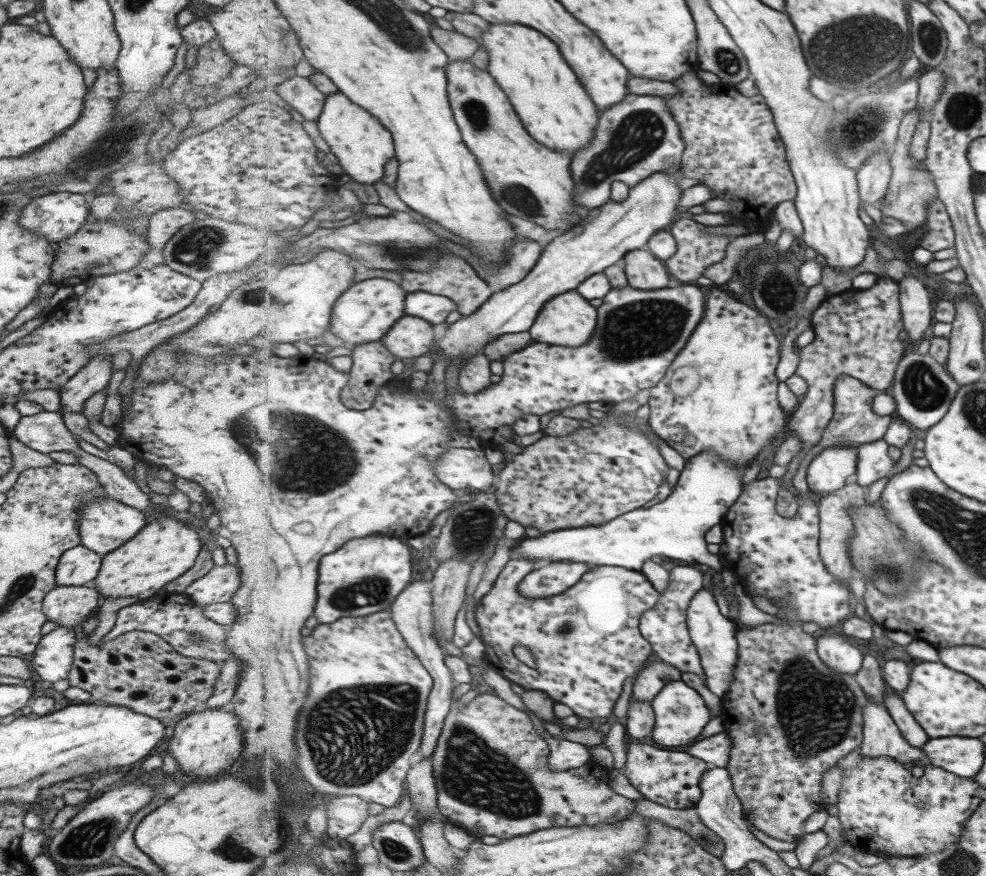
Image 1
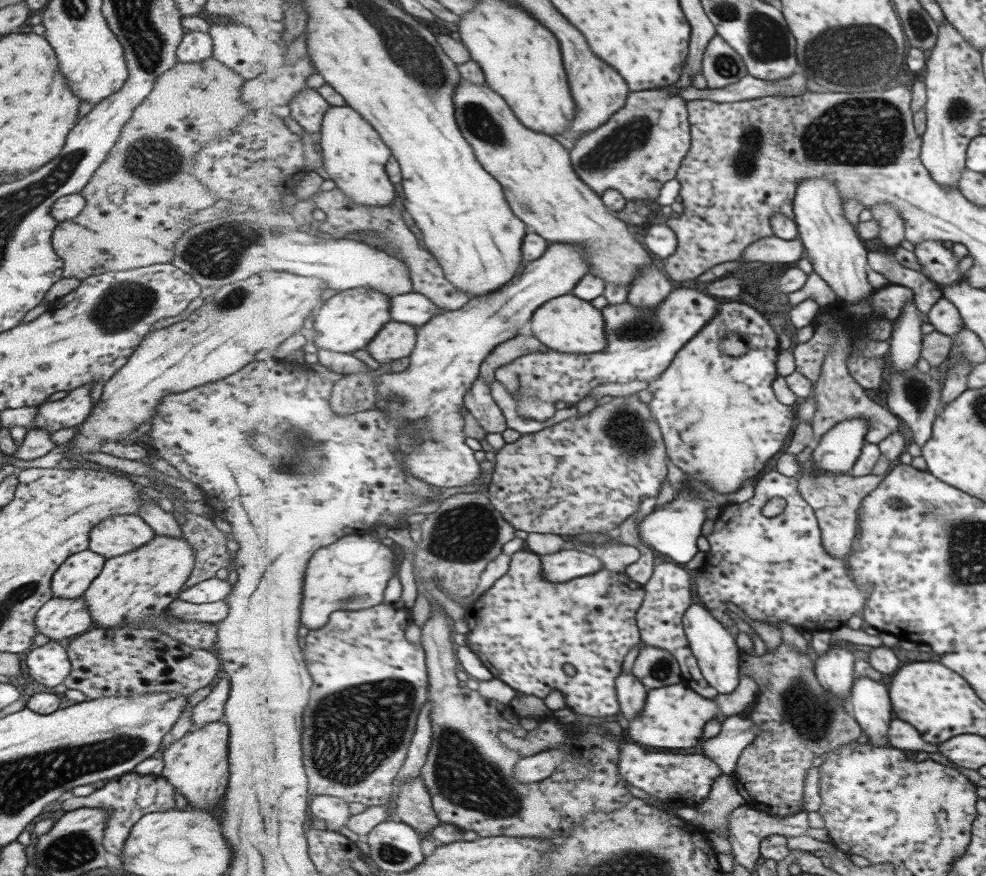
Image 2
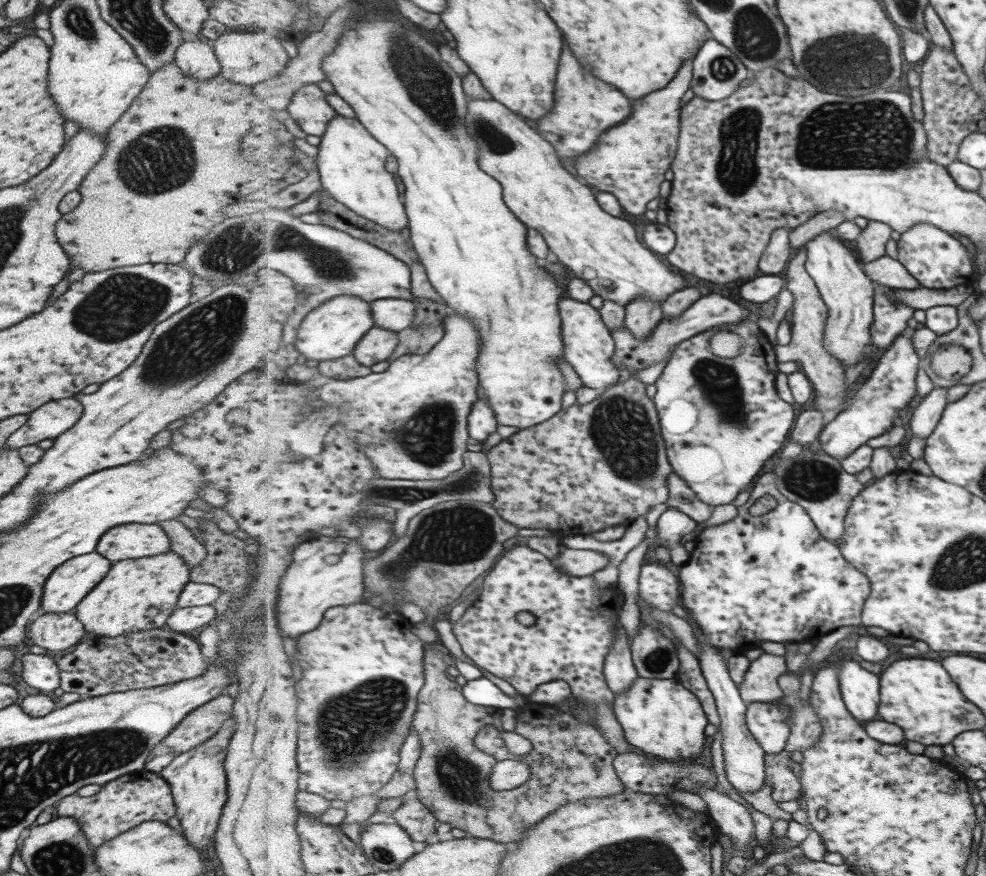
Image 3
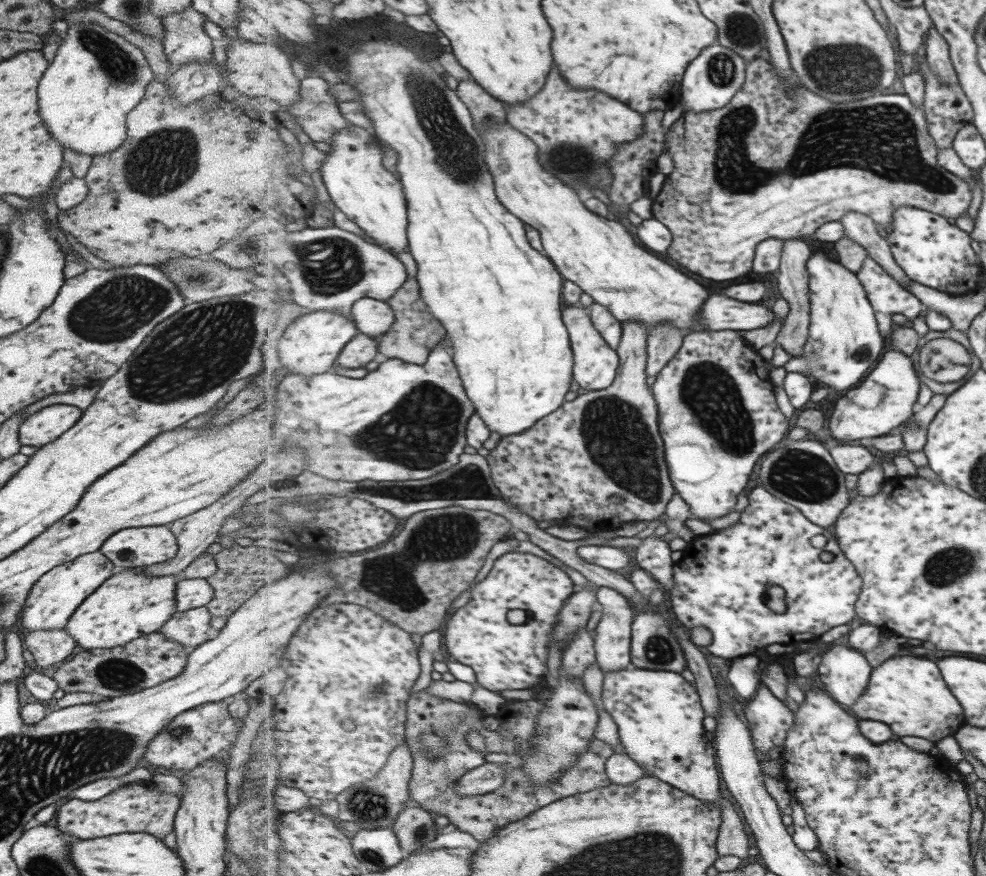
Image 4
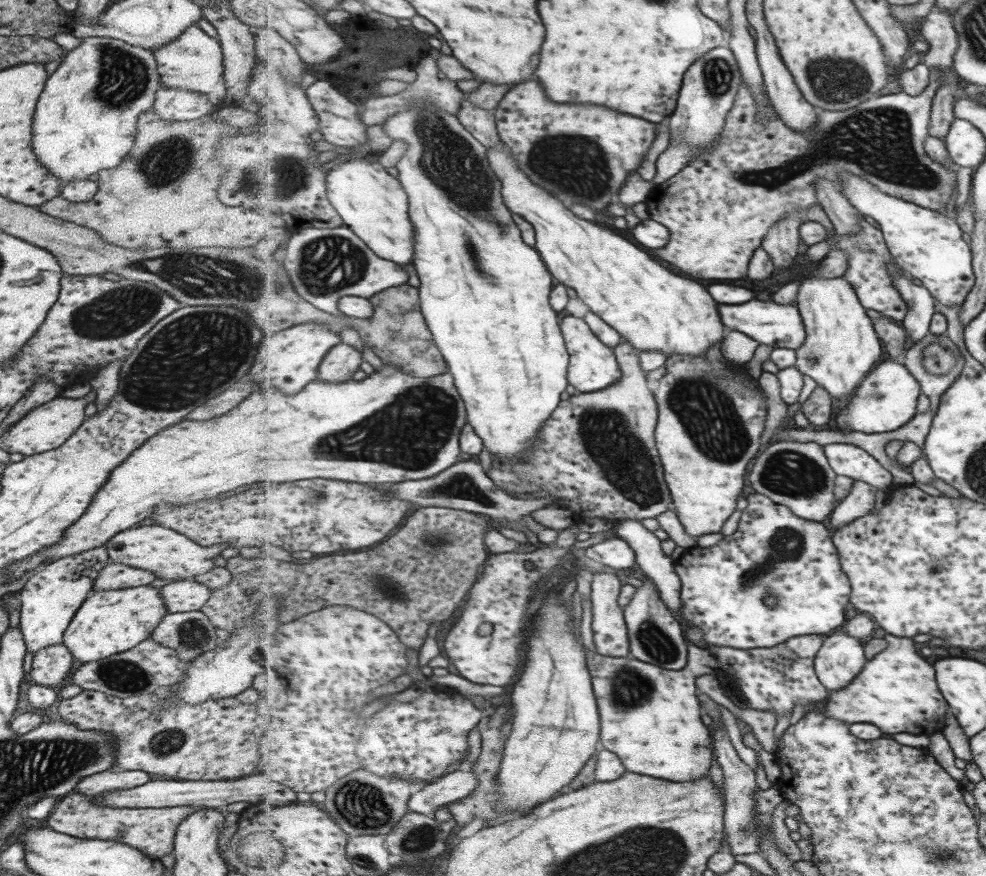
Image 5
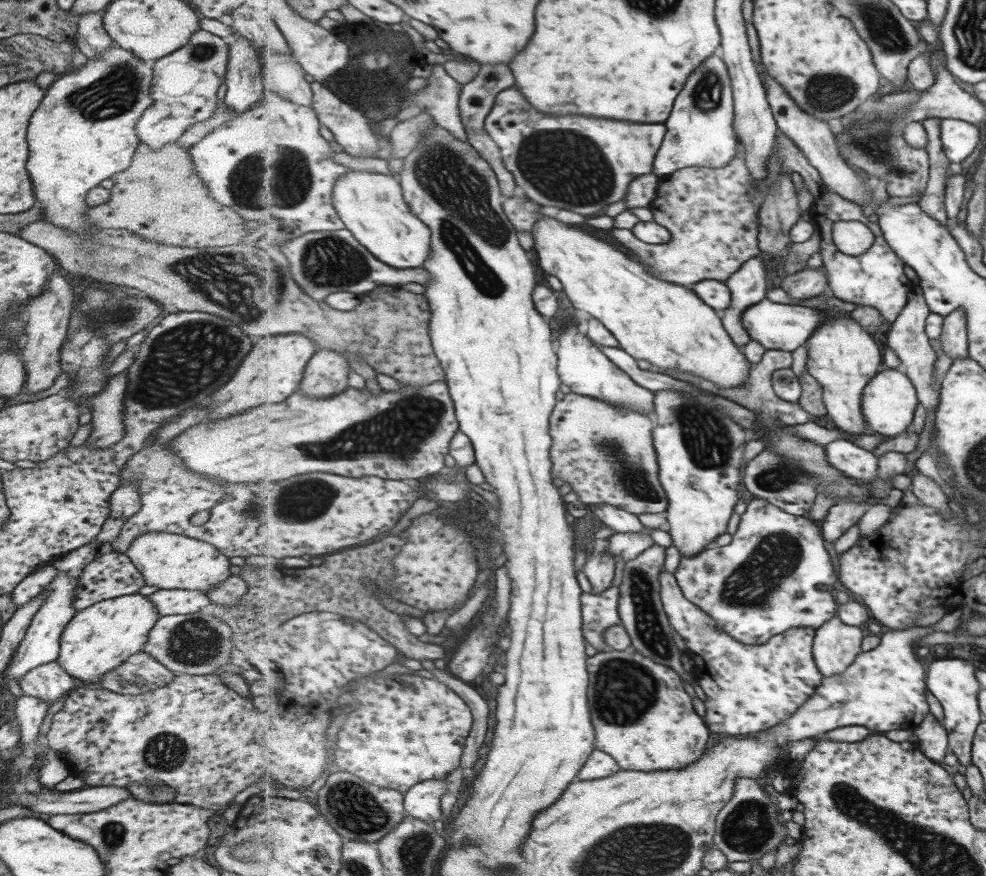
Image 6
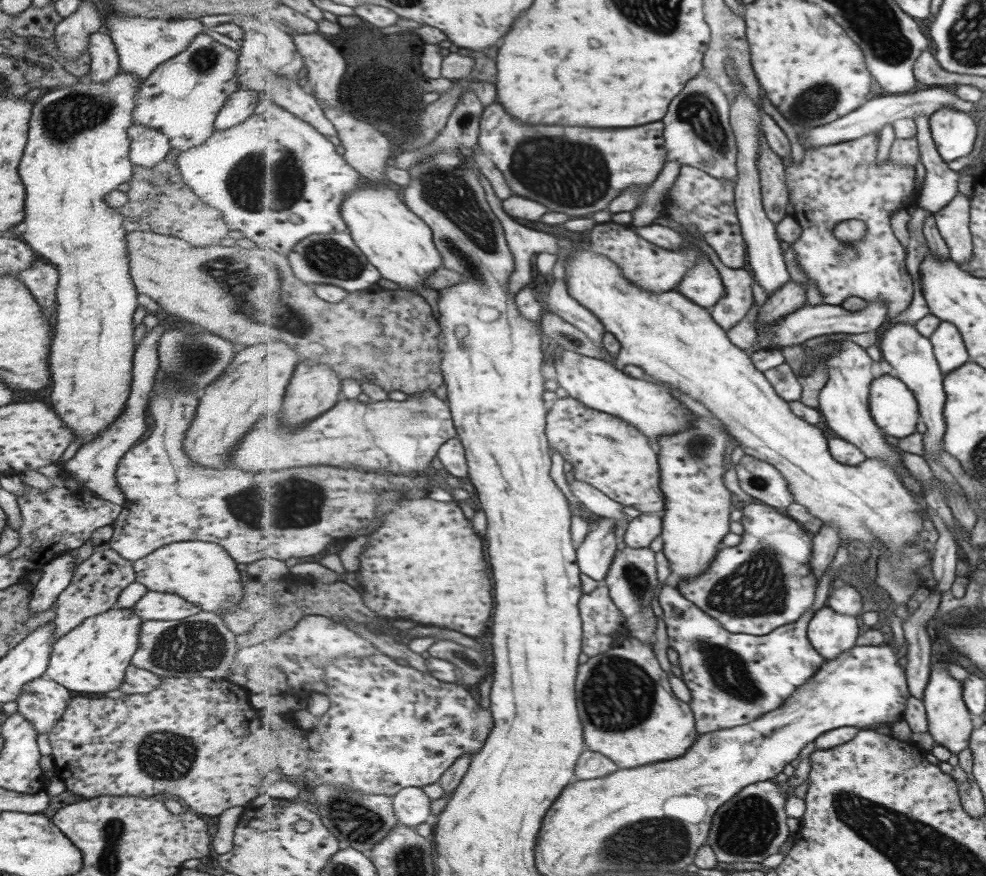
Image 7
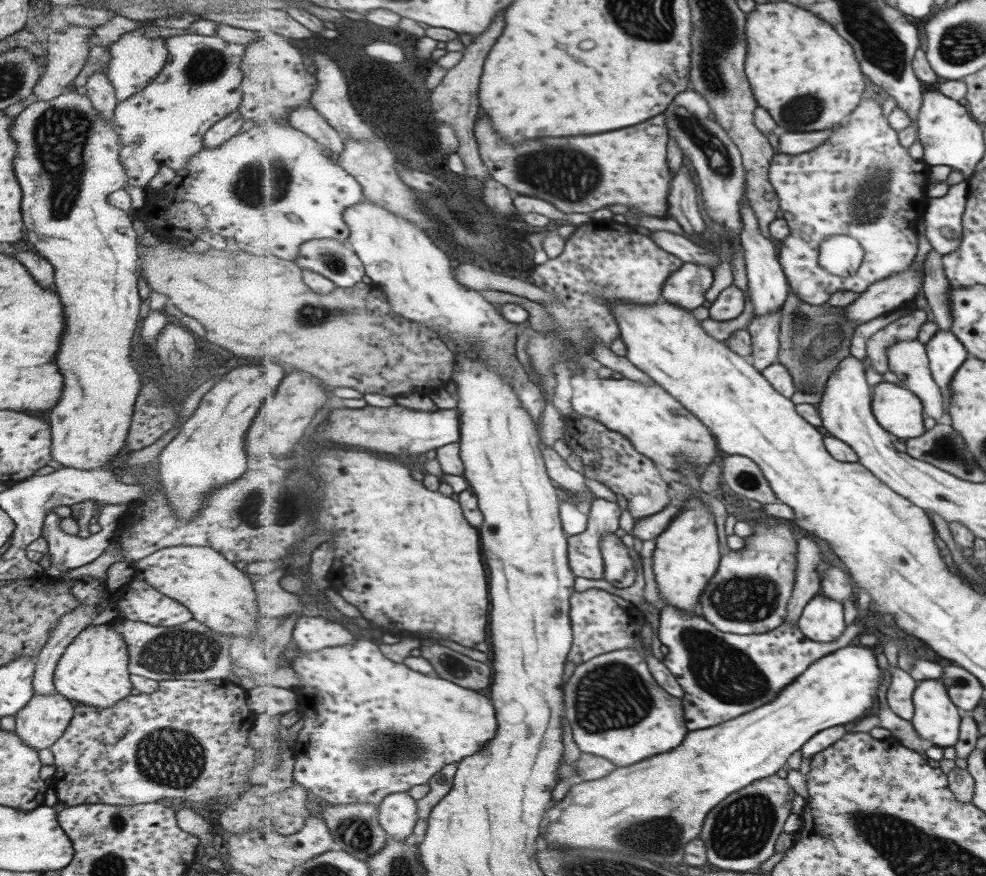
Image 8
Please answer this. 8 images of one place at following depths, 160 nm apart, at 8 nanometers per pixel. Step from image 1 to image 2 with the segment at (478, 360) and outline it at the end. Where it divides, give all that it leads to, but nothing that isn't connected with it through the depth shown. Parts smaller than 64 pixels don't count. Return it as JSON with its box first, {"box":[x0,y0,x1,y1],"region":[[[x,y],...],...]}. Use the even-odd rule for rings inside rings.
{"box":[465,375,507,432],"region":[[[481,375],[477,383],[470,388],[466,396],[465,407],[472,416],[479,422],[479,425],[485,432],[505,432],[507,430],[507,420],[493,400],[491,388],[487,380]]]}

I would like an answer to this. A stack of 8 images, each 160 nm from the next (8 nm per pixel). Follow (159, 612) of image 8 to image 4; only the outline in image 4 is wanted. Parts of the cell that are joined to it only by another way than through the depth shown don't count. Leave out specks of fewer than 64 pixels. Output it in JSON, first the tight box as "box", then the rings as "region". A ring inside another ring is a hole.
{"box":[174,577,213,612],"region":[[[180,577],[174,590],[177,612],[203,607],[211,598],[213,598],[213,589],[206,579],[202,578]]]}

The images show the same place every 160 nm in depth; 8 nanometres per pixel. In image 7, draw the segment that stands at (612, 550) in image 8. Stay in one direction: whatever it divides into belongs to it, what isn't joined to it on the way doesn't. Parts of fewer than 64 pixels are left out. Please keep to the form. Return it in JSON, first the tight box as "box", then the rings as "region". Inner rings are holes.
{"box":[603,546,659,646],"region":[[[626,546],[617,551],[607,578],[603,581],[610,588],[611,598],[626,616],[629,637],[635,637],[645,644],[655,646],[657,642],[657,614],[653,610],[653,596],[659,588],[657,558],[651,547],[631,548]]]}

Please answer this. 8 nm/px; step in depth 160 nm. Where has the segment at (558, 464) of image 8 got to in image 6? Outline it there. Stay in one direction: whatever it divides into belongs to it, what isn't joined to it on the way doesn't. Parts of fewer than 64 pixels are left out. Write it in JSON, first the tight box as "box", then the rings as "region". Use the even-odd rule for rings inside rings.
{"box":[589,504,646,533],"region":[[[591,504],[589,511],[593,512],[607,527],[615,533],[644,532],[646,527],[641,524],[639,516],[610,504]]]}

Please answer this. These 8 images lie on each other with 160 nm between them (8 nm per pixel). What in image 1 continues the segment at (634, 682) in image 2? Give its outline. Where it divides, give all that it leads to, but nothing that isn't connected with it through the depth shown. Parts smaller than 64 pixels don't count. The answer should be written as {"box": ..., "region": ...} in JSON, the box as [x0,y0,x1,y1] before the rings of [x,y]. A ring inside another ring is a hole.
{"box":[627,695,657,740],"region":[[[634,695],[629,699],[627,710],[627,733],[628,737],[637,740],[652,738],[655,722],[657,722],[654,705],[649,700],[638,700]]]}

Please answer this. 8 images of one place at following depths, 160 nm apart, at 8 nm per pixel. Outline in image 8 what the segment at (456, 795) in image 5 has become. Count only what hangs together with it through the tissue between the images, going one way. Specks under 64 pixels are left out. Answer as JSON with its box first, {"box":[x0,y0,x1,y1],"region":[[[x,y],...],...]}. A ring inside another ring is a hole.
{"box":[380,792,418,838],"region":[[[396,792],[380,804],[381,824],[391,837],[409,838],[418,819],[418,800],[409,792]]]}

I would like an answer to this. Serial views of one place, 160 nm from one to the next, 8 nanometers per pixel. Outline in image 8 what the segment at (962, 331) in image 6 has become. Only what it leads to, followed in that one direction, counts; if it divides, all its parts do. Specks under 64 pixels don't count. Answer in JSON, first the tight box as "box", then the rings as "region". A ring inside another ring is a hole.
{"box":[926,330,968,402],"region":[[[949,330],[937,331],[926,347],[933,384],[940,388],[942,401],[945,398],[945,402],[947,402],[947,398],[950,400],[949,382],[951,382],[956,368],[959,368],[968,354],[965,347]]]}

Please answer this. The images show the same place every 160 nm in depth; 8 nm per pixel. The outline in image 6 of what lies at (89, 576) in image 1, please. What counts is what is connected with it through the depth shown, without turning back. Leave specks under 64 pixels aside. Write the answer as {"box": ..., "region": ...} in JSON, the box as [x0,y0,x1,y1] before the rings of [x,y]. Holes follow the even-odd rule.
{"box":[2,541,112,682],"region":[[[93,541],[93,543],[83,544],[79,548],[66,552],[52,560],[51,565],[57,570],[56,576],[42,588],[42,591],[46,592],[44,601],[31,617],[31,622],[25,631],[24,637],[19,641],[11,662],[4,670],[4,676],[2,676],[4,682],[13,680],[13,678],[19,680],[25,672],[29,672],[32,668],[56,660],[59,652],[61,631],[69,620],[73,618],[73,615],[76,614],[72,600],[83,567],[99,558],[102,554],[107,554],[111,551],[112,545],[109,542],[97,543]]]}

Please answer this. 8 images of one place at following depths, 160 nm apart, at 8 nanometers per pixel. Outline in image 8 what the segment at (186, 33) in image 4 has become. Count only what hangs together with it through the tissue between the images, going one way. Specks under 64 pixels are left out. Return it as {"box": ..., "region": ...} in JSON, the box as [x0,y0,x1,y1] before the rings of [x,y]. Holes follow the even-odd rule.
{"box":[111,34,244,171],"region":[[[185,34],[166,38],[166,63],[146,87],[118,101],[111,122],[117,133],[119,148],[129,143],[169,142],[169,158],[161,160],[171,170],[181,171],[187,159],[202,149],[204,132],[233,112],[241,100],[239,70],[244,46],[230,44],[213,34]]]}

